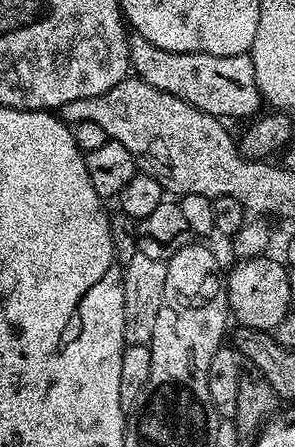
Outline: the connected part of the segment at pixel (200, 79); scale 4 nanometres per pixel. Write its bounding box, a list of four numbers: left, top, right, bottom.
[129,32,261,119]

